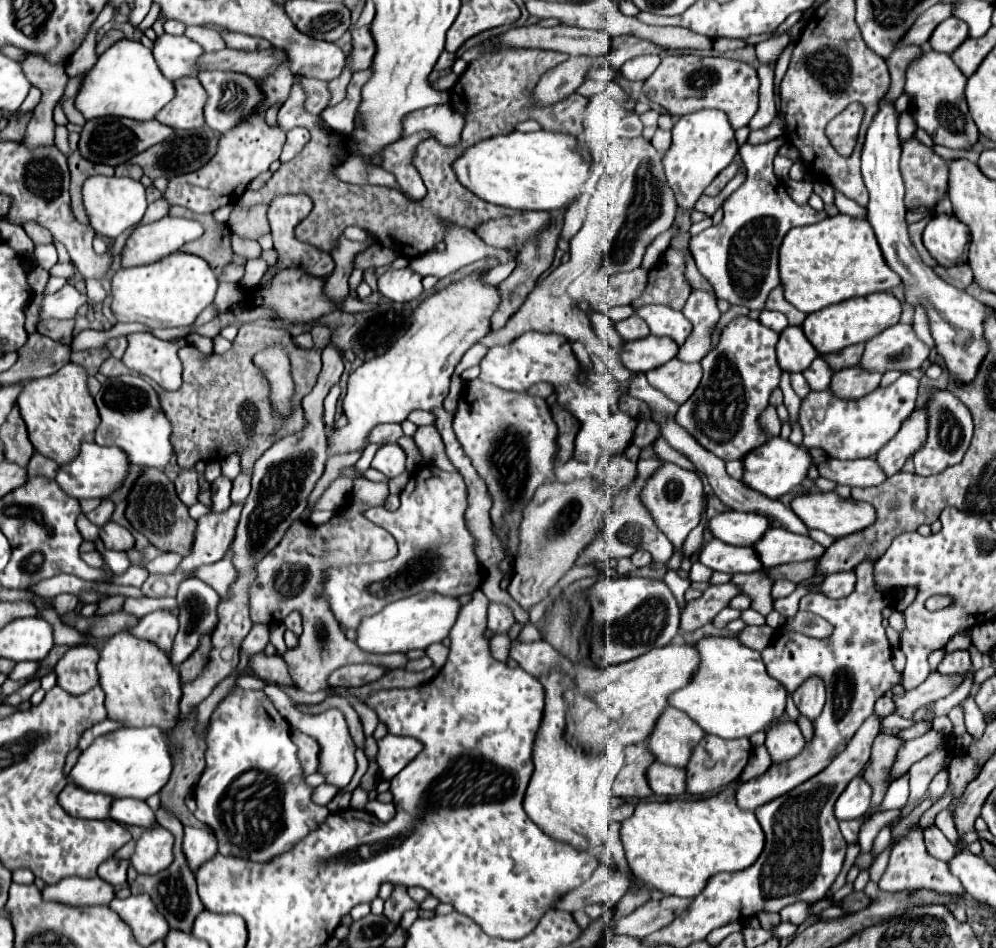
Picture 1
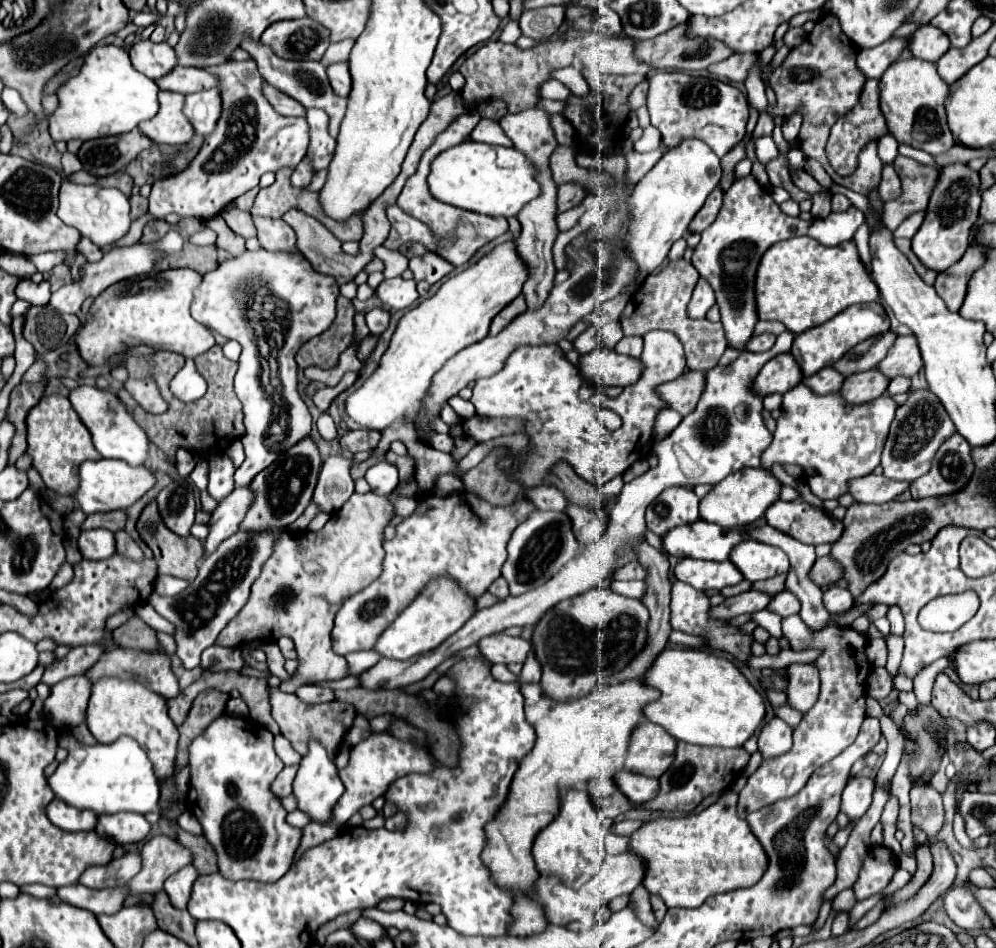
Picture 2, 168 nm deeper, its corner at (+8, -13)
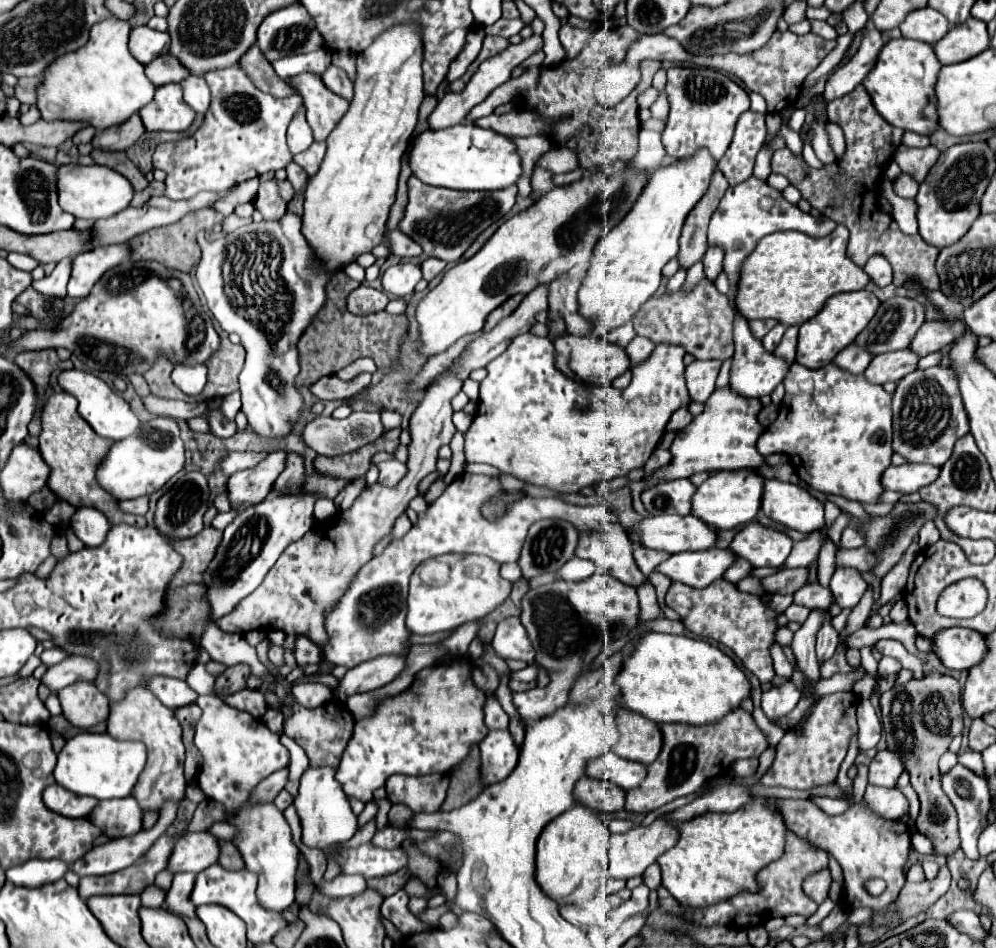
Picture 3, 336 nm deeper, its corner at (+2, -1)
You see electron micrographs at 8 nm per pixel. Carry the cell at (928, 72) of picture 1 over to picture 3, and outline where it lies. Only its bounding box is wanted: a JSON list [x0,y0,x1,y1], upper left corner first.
[863,38,941,136]

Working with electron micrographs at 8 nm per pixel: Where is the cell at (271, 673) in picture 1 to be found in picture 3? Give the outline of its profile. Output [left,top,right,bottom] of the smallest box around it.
[283,700,355,768]

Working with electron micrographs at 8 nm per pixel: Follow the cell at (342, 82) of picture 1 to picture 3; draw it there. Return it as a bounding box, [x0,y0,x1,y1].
[293,142,325,176]

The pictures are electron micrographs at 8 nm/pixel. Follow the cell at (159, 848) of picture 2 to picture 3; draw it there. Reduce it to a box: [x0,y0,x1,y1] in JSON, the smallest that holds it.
[167,832,219,872]

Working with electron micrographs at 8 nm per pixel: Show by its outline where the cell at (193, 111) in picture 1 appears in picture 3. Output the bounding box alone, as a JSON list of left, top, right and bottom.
[139,84,195,132]

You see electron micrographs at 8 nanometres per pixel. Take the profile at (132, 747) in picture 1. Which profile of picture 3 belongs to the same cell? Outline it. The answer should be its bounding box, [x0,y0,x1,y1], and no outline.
[53,732,147,800]

